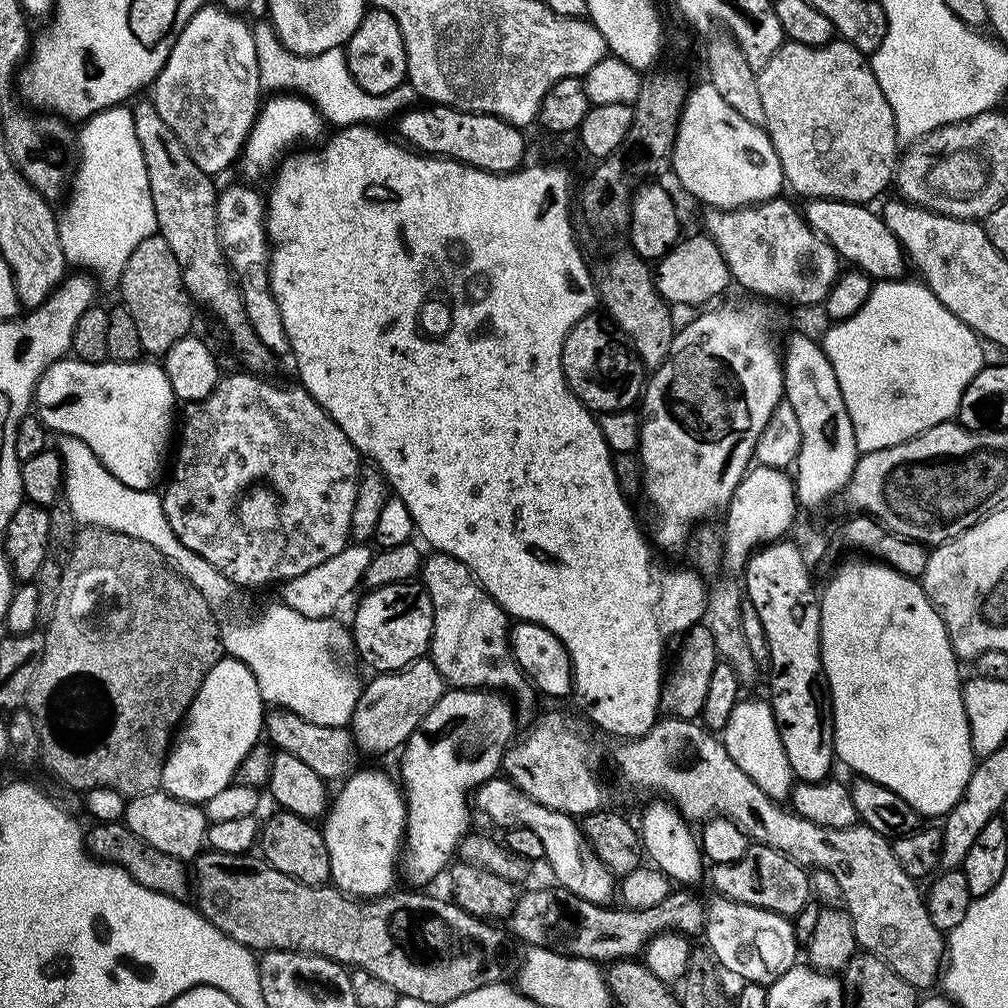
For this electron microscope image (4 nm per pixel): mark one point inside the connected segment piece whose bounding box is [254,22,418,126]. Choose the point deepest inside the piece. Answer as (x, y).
(325, 79)

